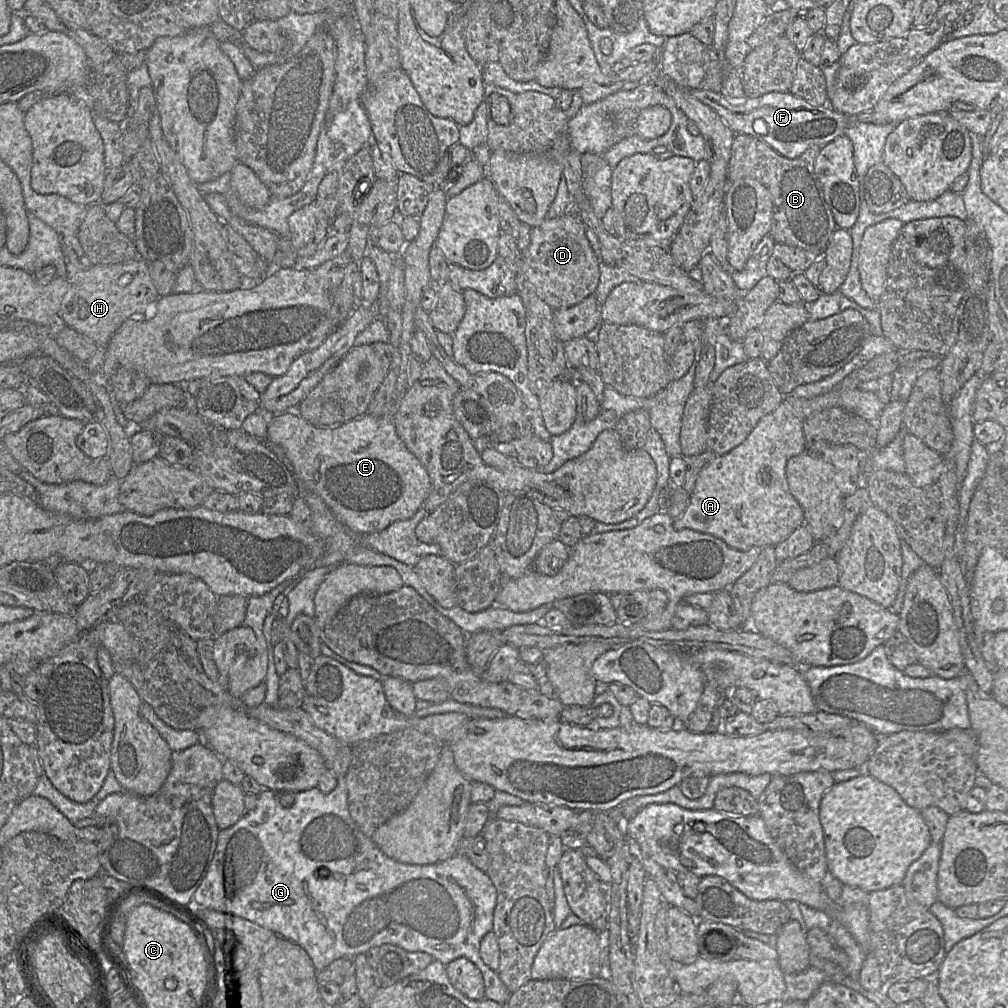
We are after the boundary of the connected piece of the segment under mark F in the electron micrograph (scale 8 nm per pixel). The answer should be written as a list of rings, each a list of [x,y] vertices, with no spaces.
[[[677,88],[711,107],[734,133],[755,136],[790,159],[801,156],[809,148],[825,146],[836,137],[844,135],[849,126],[858,122],[857,115],[839,113],[830,105],[812,105],[790,92],[770,92],[755,98],[726,98],[720,92]]]

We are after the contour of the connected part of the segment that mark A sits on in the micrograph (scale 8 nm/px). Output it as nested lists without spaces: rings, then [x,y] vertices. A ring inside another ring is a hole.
[[[783,401],[774,411],[760,419],[741,444],[702,468],[686,510],[673,521],[674,529],[679,531],[687,528],[710,534],[724,541],[729,547],[741,551],[776,546],[804,524],[804,511],[789,490],[786,465],[790,458],[800,454],[805,448],[803,420]],[[765,475],[769,475],[768,482],[762,479]]]

